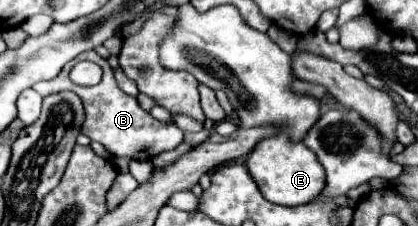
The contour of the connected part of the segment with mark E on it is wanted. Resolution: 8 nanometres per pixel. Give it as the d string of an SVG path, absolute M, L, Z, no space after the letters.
M277 132L255 146L255 152L247 156L245 162L251 178L255 180L261 194L273 204L281 206L301 206L315 200L325 188L325 170L315 158L315 154L303 144L293 144L285 132Z

